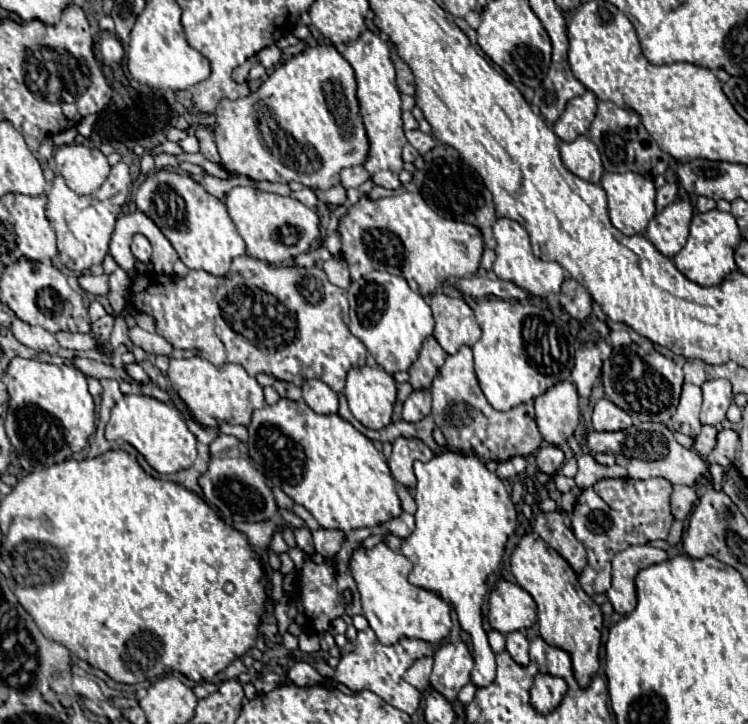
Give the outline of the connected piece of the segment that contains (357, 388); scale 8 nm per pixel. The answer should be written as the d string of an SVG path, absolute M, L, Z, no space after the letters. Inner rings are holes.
M356 367L348 371L344 395L352 415L368 429L382 429L392 419L396 381L382 367Z

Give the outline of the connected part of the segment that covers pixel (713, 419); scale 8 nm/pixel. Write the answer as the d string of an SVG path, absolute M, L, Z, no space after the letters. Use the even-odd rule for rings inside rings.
M710 379L702 385L704 403L700 421L706 425L718 425L726 417L726 409L732 401L732 387L726 383L726 379Z

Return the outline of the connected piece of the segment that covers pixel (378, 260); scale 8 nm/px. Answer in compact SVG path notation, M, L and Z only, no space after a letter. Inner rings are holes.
M404 191L402 195L394 197L382 197L382 199L370 199L366 195L360 197L360 201L352 207L348 207L346 215L338 221L338 235L342 243L342 257L350 267L352 279L358 275L366 275L374 269L388 271L392 275L400 275L408 281L410 289L422 297L430 295L440 283L444 283L448 277L468 277L476 275L480 267L480 255L484 251L482 233L468 223L458 223L452 219L444 219L436 215L420 197L420 193Z

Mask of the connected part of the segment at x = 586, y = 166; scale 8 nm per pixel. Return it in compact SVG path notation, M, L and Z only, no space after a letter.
M578 135L574 141L560 143L562 163L580 179L590 183L600 183L602 179L602 161L594 143L586 135Z

